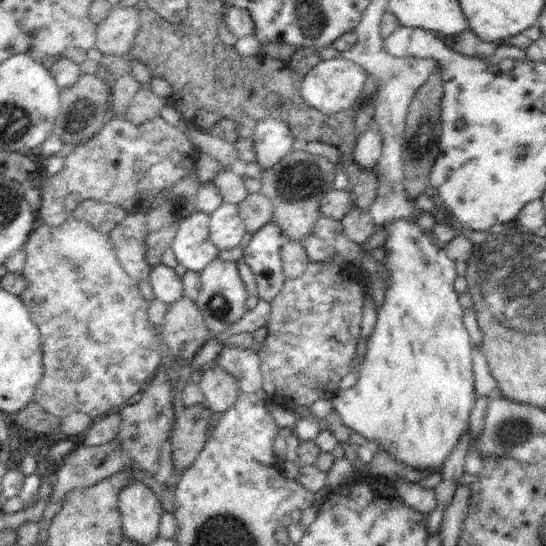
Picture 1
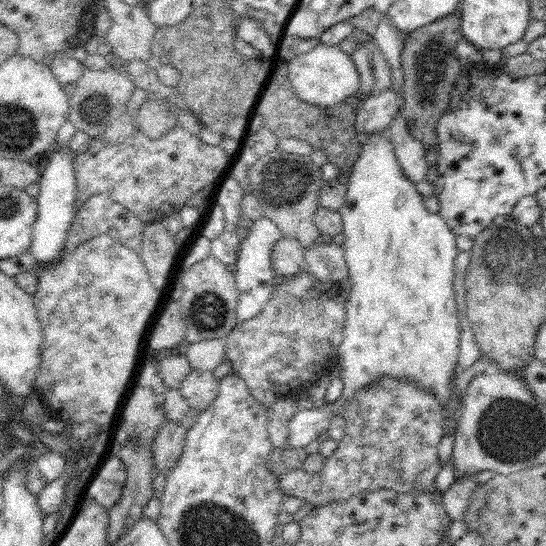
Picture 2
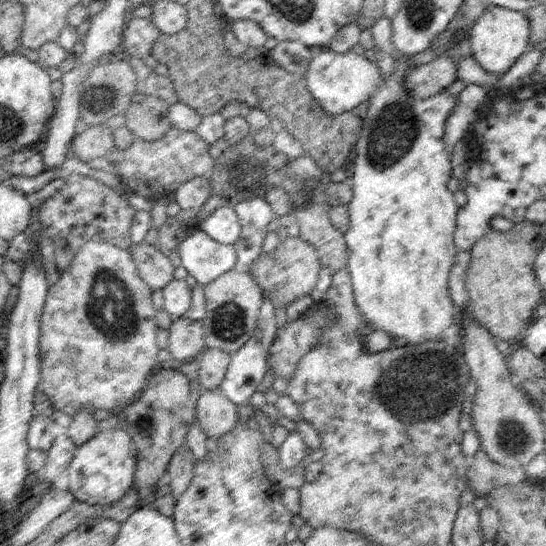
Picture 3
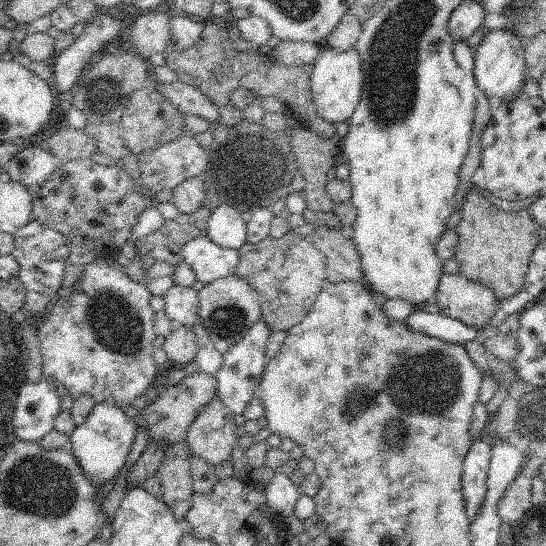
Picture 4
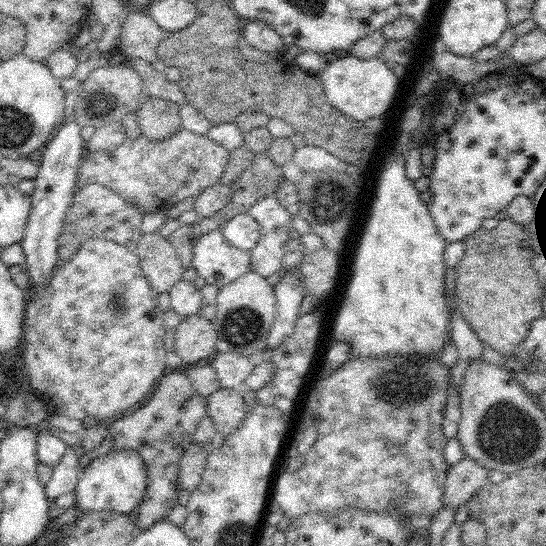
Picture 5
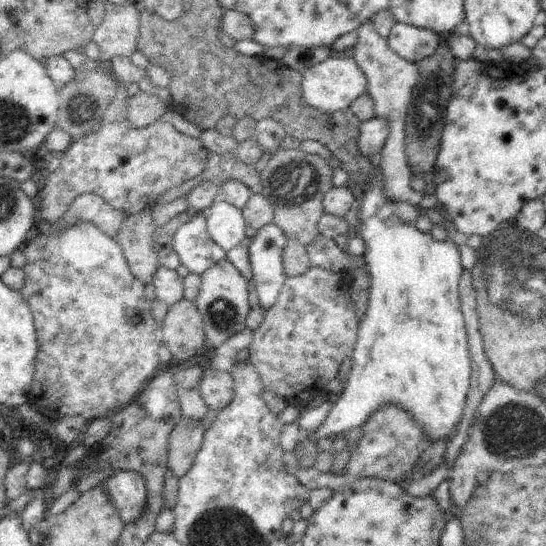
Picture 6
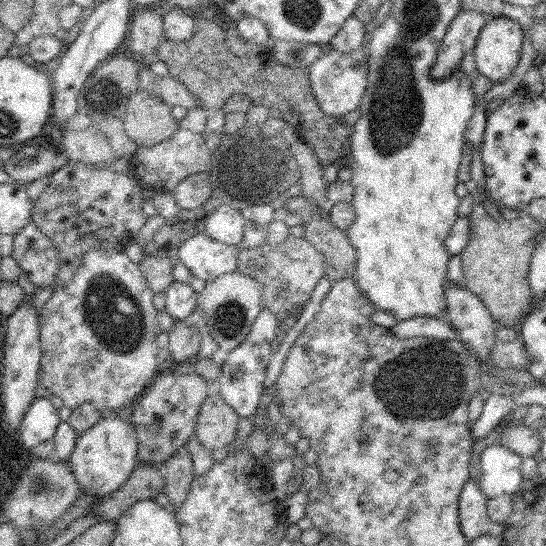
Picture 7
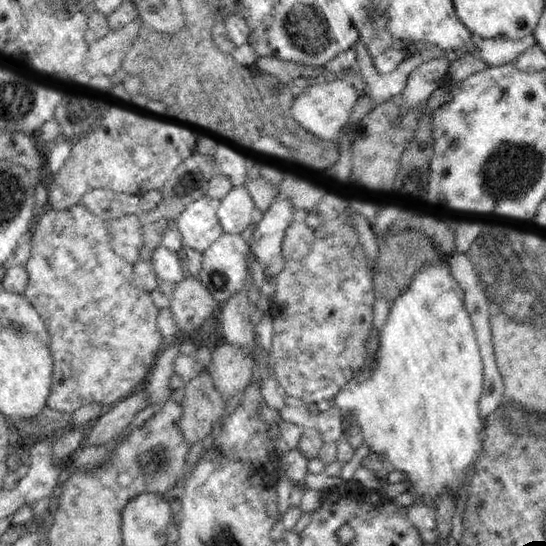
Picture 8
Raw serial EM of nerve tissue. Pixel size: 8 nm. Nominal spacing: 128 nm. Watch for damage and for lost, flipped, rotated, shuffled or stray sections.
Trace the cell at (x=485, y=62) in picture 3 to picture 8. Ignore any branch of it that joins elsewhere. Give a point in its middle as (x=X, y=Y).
(x=494, y=7)

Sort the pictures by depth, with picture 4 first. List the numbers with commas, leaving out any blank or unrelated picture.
4, 7, 3, 5, 2, 6, 1, 8

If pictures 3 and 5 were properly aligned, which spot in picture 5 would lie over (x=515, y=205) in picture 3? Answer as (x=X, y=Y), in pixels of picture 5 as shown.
(x=499, y=201)

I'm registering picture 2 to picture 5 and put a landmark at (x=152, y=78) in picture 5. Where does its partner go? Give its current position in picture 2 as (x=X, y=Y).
(x=150, y=80)

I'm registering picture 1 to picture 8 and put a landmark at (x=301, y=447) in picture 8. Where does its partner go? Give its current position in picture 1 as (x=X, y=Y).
(x=298, y=455)

